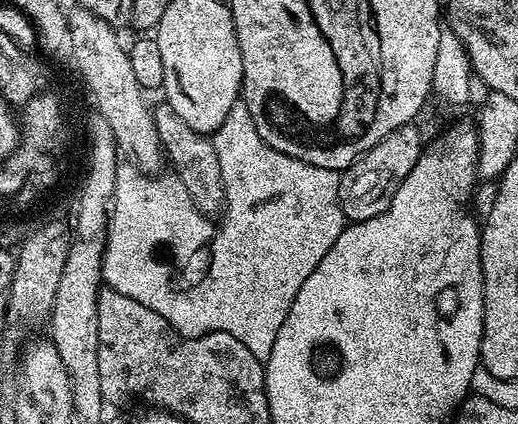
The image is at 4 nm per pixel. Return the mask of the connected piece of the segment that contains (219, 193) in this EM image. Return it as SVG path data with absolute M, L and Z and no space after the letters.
M159 104L159 109L153 110L154 123L158 131L158 138L165 154L174 163L176 175L181 178L184 187L188 190L190 197L199 210L207 215L219 212L225 204L224 183L222 182L222 172L220 171L220 159L214 150L213 140L207 134L192 131L180 115L176 115L169 105Z

